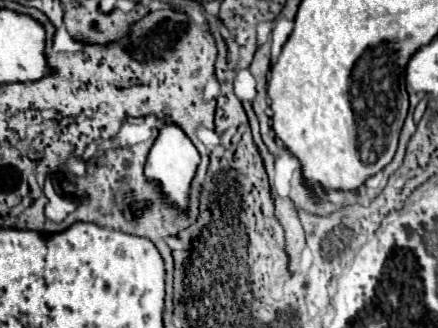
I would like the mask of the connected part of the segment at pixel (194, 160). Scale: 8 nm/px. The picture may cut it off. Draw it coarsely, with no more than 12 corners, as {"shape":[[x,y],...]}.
{"shape":[[162,122],[144,176],[164,204],[188,214],[200,154]]}

